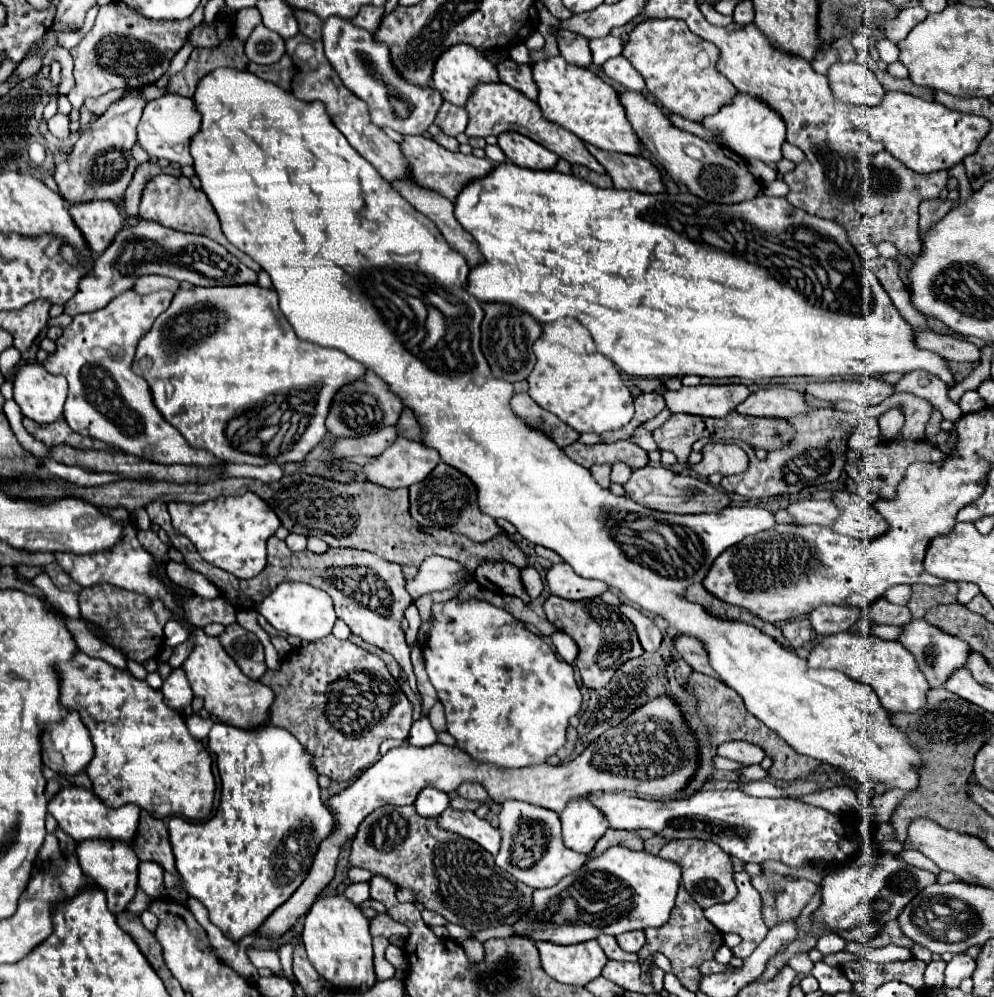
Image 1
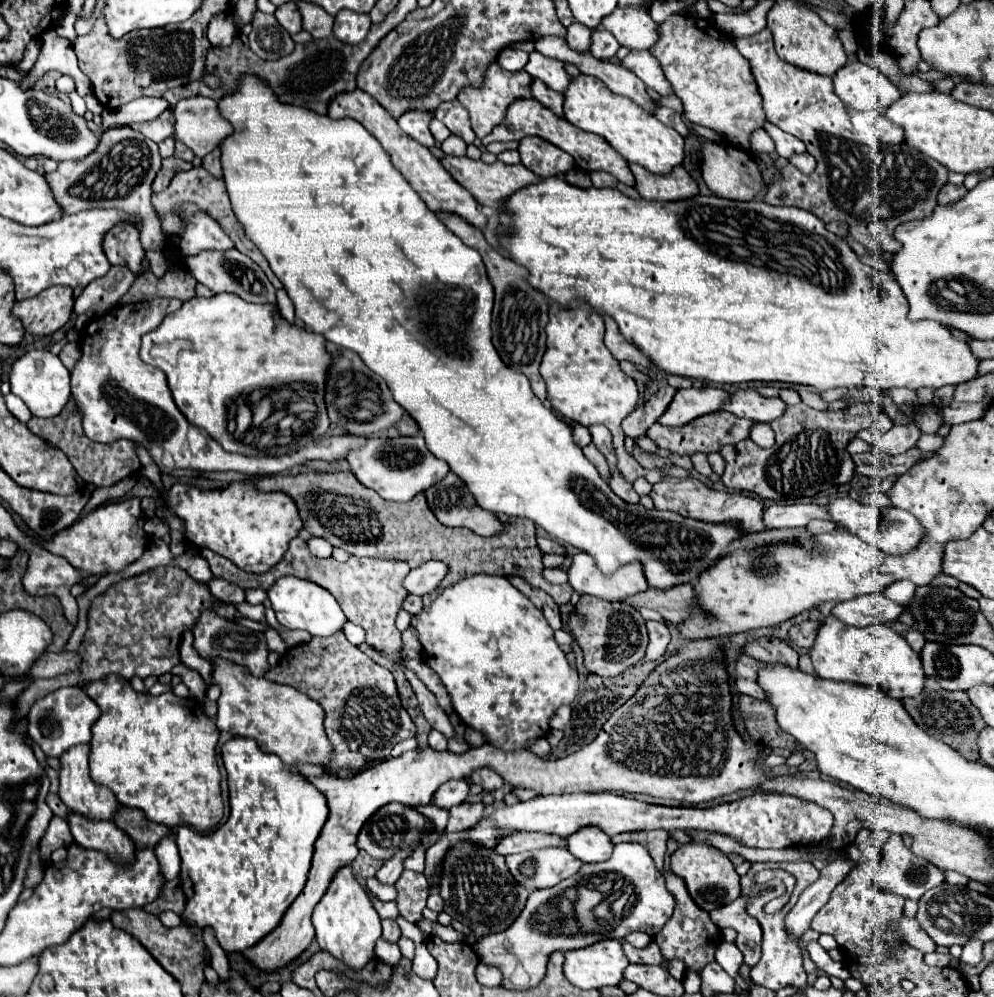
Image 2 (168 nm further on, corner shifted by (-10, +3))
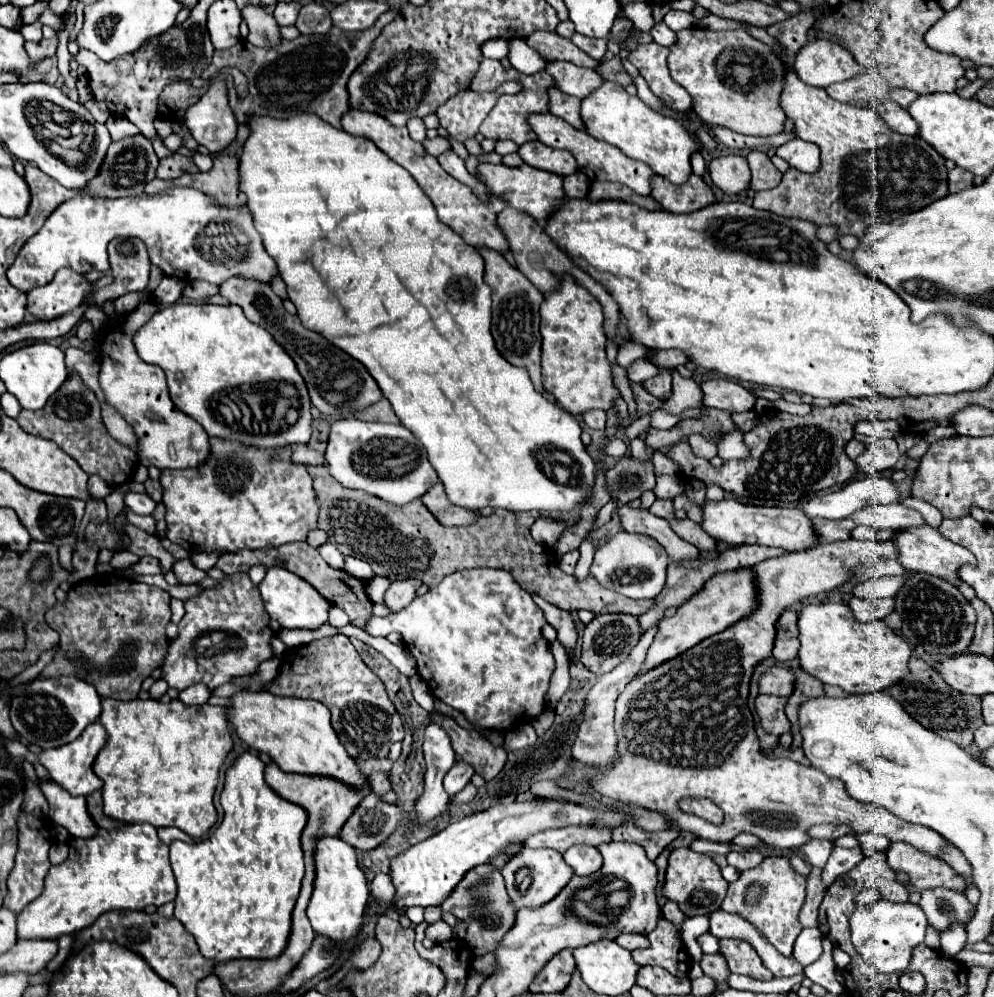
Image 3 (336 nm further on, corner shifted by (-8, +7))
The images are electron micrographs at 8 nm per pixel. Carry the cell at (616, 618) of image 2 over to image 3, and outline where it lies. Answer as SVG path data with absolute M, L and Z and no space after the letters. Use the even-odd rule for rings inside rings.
M614 613L612 615L598 615L584 629L580 661L586 665L588 671L592 671L596 675L608 673L608 671L612 671L618 663L622 663L628 657L632 647L636 647L638 639L640 639L640 627L638 627L634 615L624 615L624 613L618 613L618 615L614 615Z

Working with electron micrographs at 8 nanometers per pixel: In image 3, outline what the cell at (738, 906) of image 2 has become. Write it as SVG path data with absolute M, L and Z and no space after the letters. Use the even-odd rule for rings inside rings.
M720 939L720 953L724 955L732 973L742 973L754 979L774 979L750 943L738 939Z

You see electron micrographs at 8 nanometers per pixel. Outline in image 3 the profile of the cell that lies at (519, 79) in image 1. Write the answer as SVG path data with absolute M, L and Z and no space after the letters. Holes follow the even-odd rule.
M552 89L548 95L550 95L550 113L568 121L572 127L580 127L580 131L586 131L586 127L582 123L582 117L580 117L582 99L566 95L560 89Z

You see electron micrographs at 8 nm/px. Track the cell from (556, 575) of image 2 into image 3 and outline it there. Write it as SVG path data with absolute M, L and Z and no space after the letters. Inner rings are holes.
M578 549L576 551L568 551L566 555L562 555L560 557L560 569L564 571L564 573L574 573L574 567L576 567L576 563L578 563L578 559L580 559L580 553L578 553Z

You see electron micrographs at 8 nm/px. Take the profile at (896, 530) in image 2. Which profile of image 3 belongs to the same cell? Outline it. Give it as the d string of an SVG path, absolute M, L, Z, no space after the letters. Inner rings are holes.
M930 525L912 527L912 531L898 533L896 535L896 547L900 551L898 561L904 565L904 569L916 571L916 573L928 573L928 575L946 579L952 585L958 585L958 581L960 581L958 571L960 571L962 565L976 565L976 557L968 549L944 539L938 533L938 529L932 529Z

